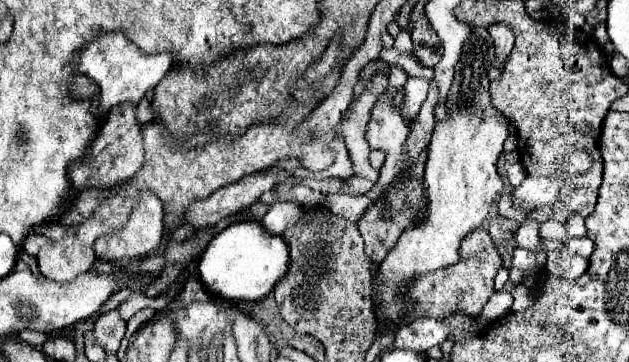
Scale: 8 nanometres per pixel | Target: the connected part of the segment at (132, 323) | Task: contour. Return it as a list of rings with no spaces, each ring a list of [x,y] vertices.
[[[145,308],[145,310],[139,310],[129,322],[127,322],[127,332],[125,332],[125,338],[129,338],[143,322],[147,322],[151,316],[155,314],[155,310],[151,310],[151,308]]]

